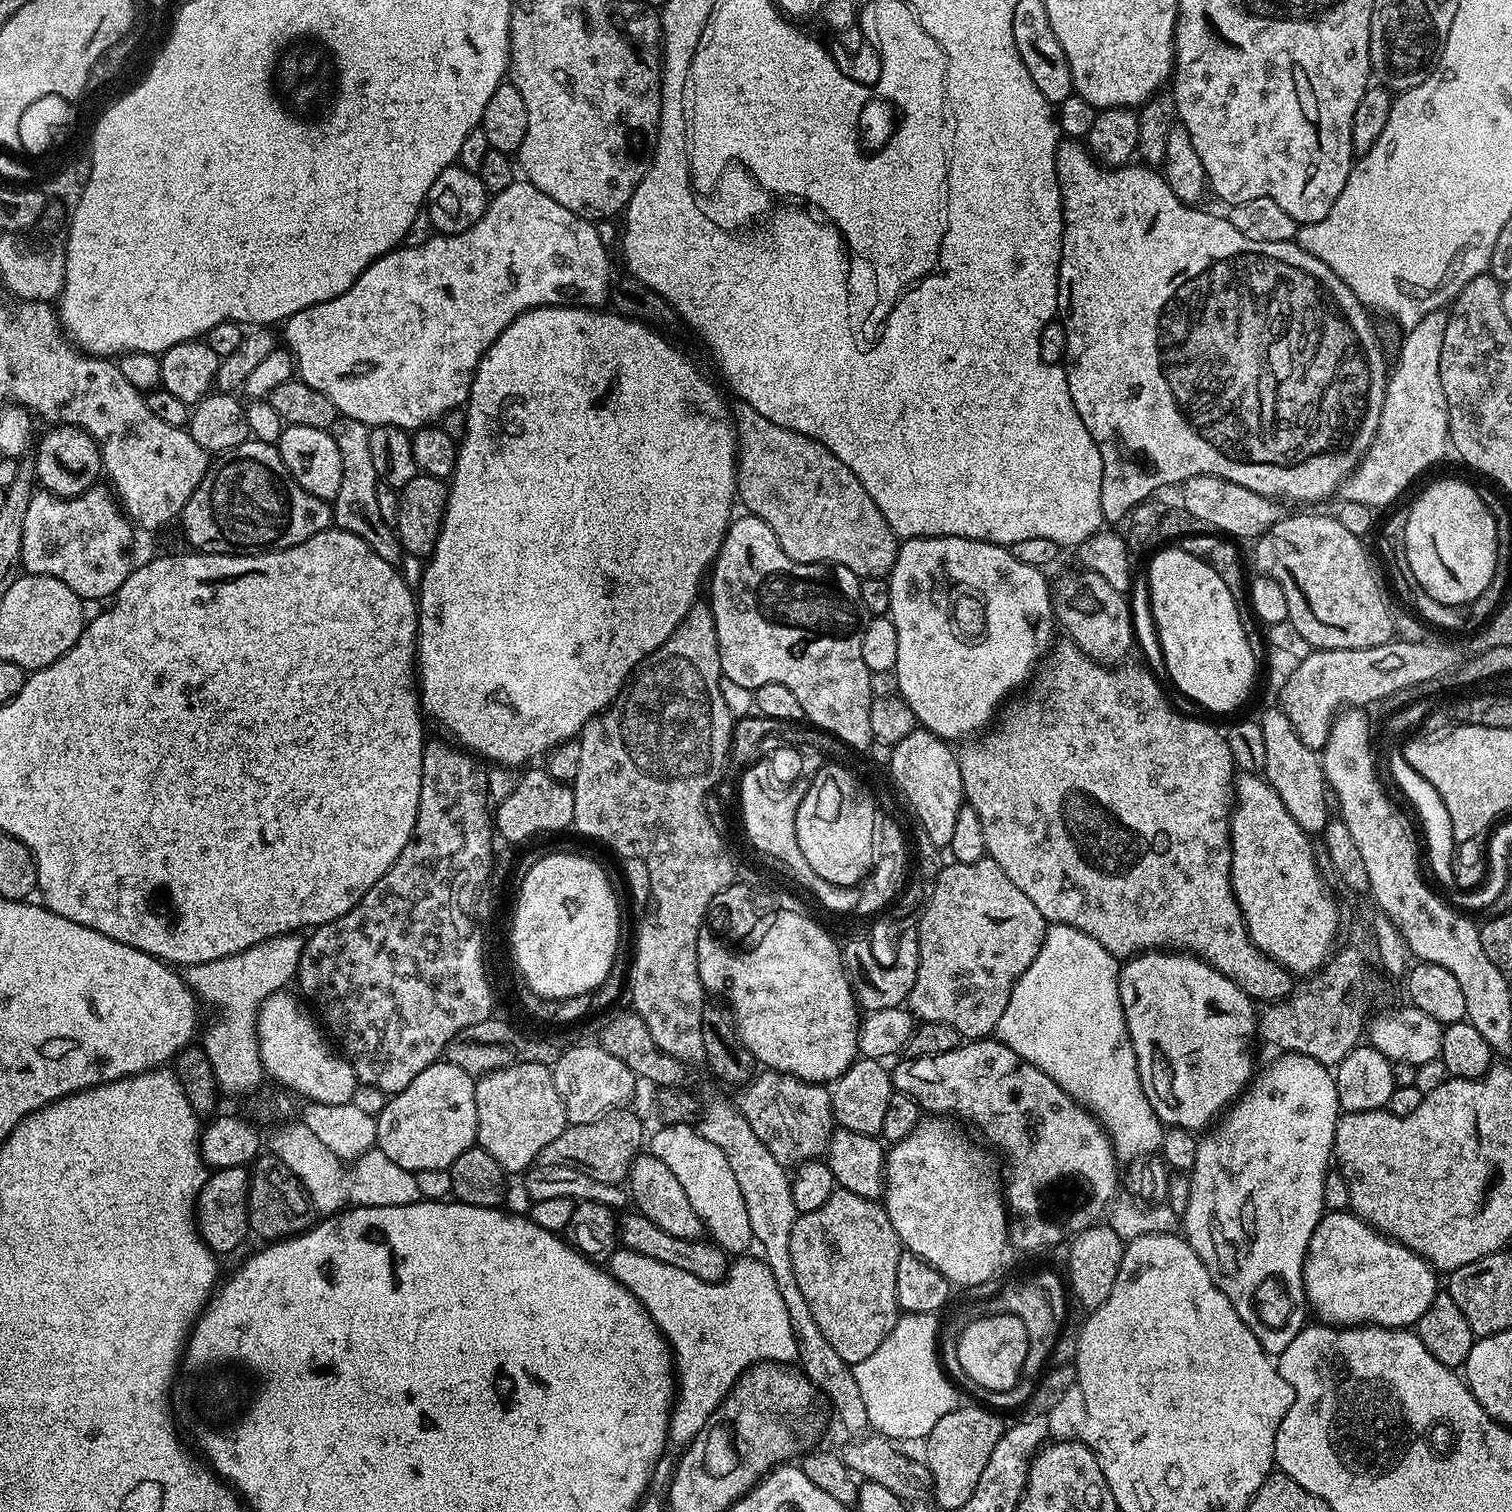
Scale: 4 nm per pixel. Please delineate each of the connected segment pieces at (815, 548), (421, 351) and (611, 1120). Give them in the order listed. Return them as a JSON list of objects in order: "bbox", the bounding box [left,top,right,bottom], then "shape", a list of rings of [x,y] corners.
[{"bbox":[730,399,898,580],"shape":[[[733,399],[730,424],[734,429],[736,496],[751,515],[757,516],[778,538],[782,550],[794,562],[837,564],[846,566],[856,576],[878,580],[892,575],[898,551],[898,537],[887,518],[874,506],[874,498],[866,494],[862,482],[826,446],[806,434],[786,430],[770,418],[762,418],[745,400]]]},{"bbox":[283,182,612,430],"shape":[[[513,182],[506,190],[495,193],[484,208],[482,218],[474,222],[465,232],[455,232],[452,236],[432,234],[426,242],[413,248],[401,246],[378,258],[362,275],[346,290],[346,294],[338,294],[338,298],[330,298],[313,308],[304,308],[298,314],[289,316],[283,325],[287,347],[296,358],[299,379],[309,384],[314,390],[326,394],[330,402],[334,402],[337,413],[349,420],[357,420],[369,426],[389,424],[405,430],[415,430],[425,426],[435,425],[443,421],[450,412],[457,411],[467,405],[468,395],[472,393],[472,378],[480,359],[486,354],[491,344],[496,343],[502,330],[514,323],[524,312],[531,308],[546,308],[549,306],[575,306],[581,309],[596,310],[600,304],[609,299],[612,280],[612,264],[608,261],[608,248],[600,237],[595,223],[584,220],[578,214],[566,210],[566,206],[558,206],[554,198],[542,194],[533,184]]]},{"bbox":[538,1112,646,1185],"shape":[[[607,1112],[594,1122],[569,1124],[562,1134],[558,1134],[558,1138],[554,1138],[554,1142],[550,1142],[550,1146],[540,1152],[538,1160],[546,1168],[576,1168],[598,1182],[619,1185],[625,1179],[632,1158],[641,1149],[639,1146],[643,1140],[645,1143],[646,1129],[635,1112]]]}]

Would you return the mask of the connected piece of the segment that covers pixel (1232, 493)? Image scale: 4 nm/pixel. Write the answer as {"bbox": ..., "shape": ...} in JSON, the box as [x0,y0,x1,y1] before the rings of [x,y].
{"bbox":[1182,476,1278,538],"shape":[[[1191,476],[1182,485],[1184,500],[1182,507],[1194,518],[1202,518],[1209,529],[1229,538],[1236,536],[1259,537],[1268,531],[1278,519],[1278,511],[1271,504],[1265,493],[1247,488],[1244,485],[1232,484],[1221,476]]]}

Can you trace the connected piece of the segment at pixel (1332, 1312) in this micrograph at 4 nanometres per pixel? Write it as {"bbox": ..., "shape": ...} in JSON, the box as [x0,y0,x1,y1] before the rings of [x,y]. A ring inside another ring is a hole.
{"bbox":[1303,1211,1438,1330],"shape":[[[1325,1211],[1324,1217],[1310,1234],[1304,1255],[1303,1291],[1309,1309],[1316,1311],[1317,1321],[1341,1329],[1375,1326],[1377,1329],[1404,1330],[1414,1326],[1438,1294],[1437,1273],[1428,1262],[1415,1256],[1408,1248],[1378,1235],[1375,1229],[1359,1220],[1351,1211]]]}

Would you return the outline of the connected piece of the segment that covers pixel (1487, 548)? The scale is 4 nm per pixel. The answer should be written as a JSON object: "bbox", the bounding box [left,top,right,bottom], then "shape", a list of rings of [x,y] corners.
{"bbox":[1404,480,1498,606],"shape":[[[1436,480],[1408,508],[1408,521],[1404,531],[1404,553],[1408,559],[1414,578],[1418,578],[1420,588],[1443,604],[1468,606],[1494,578],[1498,538],[1495,536],[1495,518],[1491,516],[1486,502],[1475,487],[1464,480]]]}

